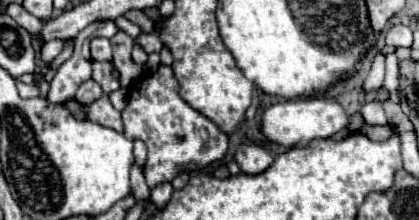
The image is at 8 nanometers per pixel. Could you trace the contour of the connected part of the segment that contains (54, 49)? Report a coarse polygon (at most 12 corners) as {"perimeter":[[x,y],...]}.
{"perimeter":[[62,40],[42,44],[40,60],[52,64],[52,60],[64,48]]}

